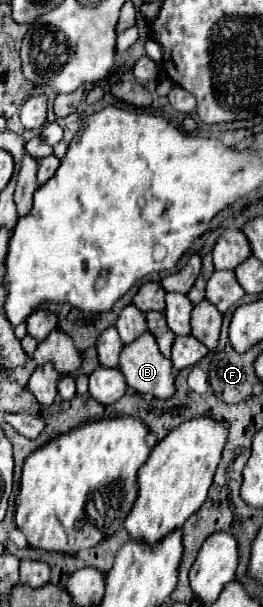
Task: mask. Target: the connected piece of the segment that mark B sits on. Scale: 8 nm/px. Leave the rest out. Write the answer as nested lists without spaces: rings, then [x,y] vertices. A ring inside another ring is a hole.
[[[151,332],[141,334],[123,348],[119,370],[123,370],[127,386],[141,396],[171,398],[175,392],[171,360],[161,356]]]

